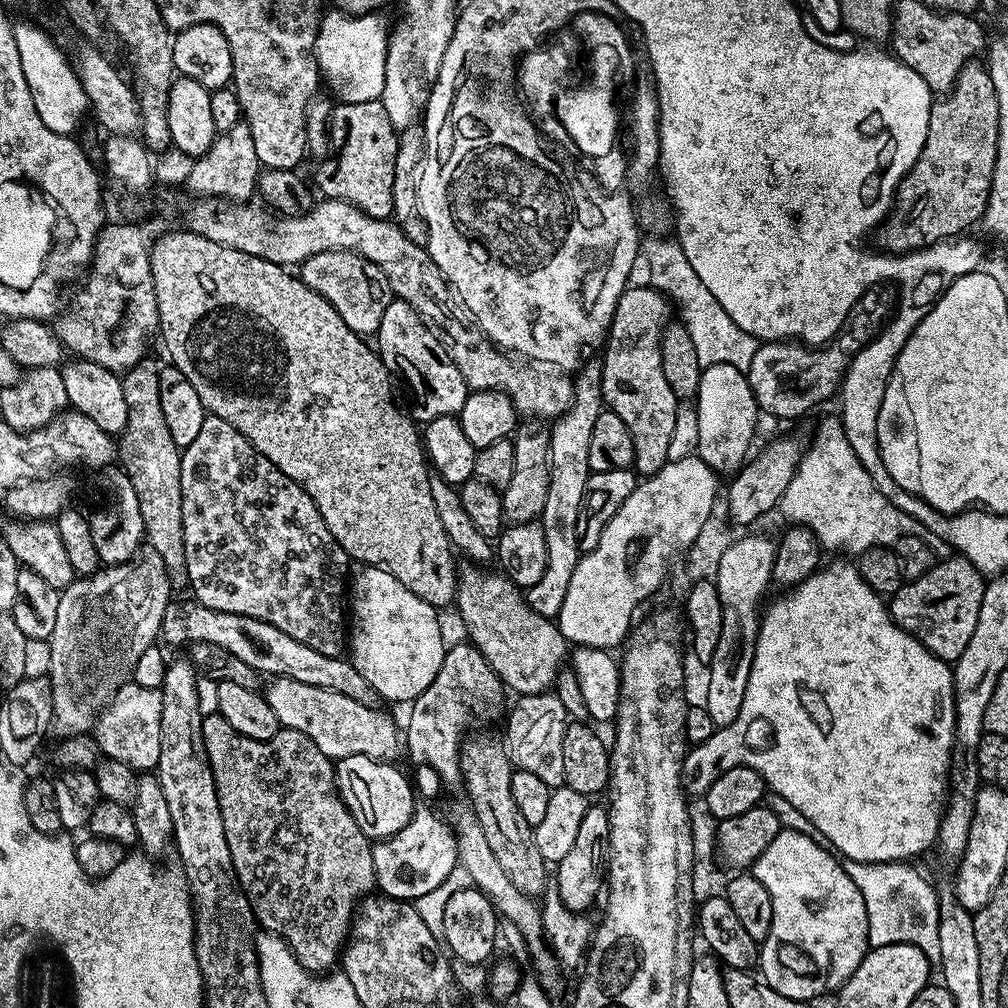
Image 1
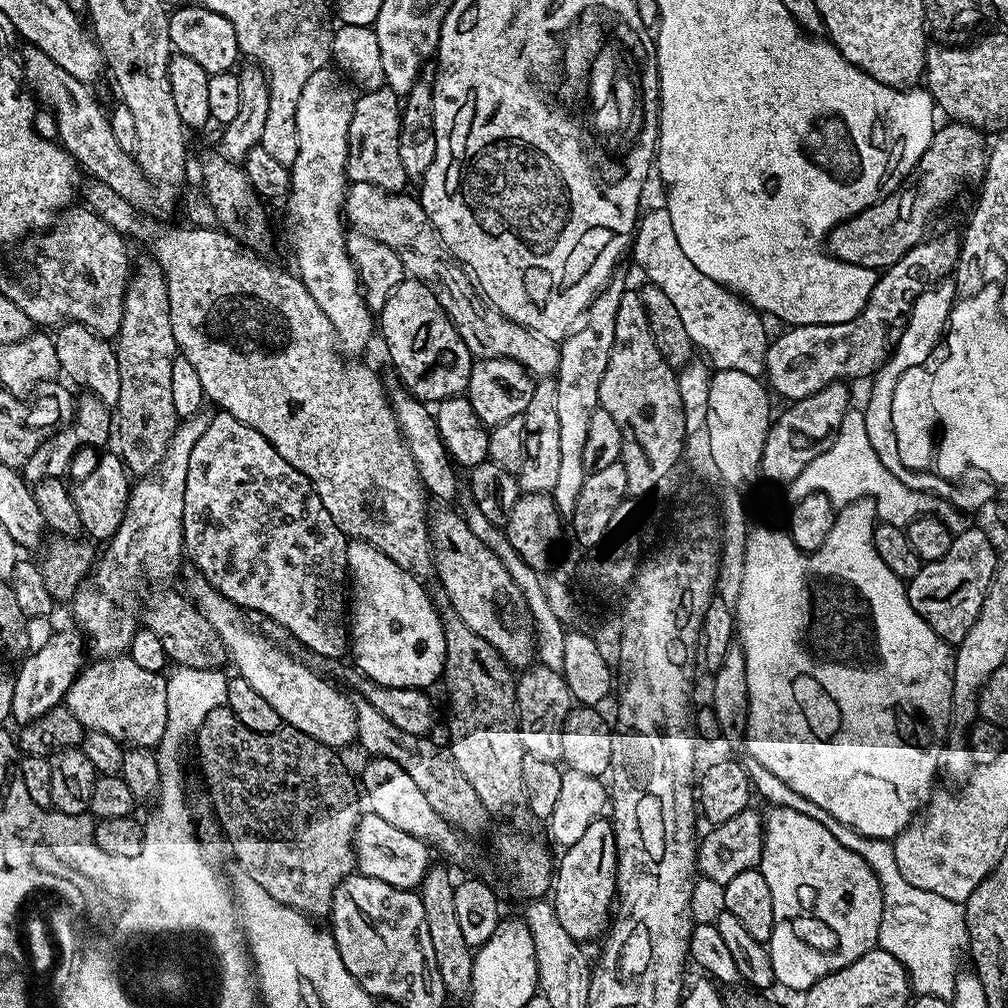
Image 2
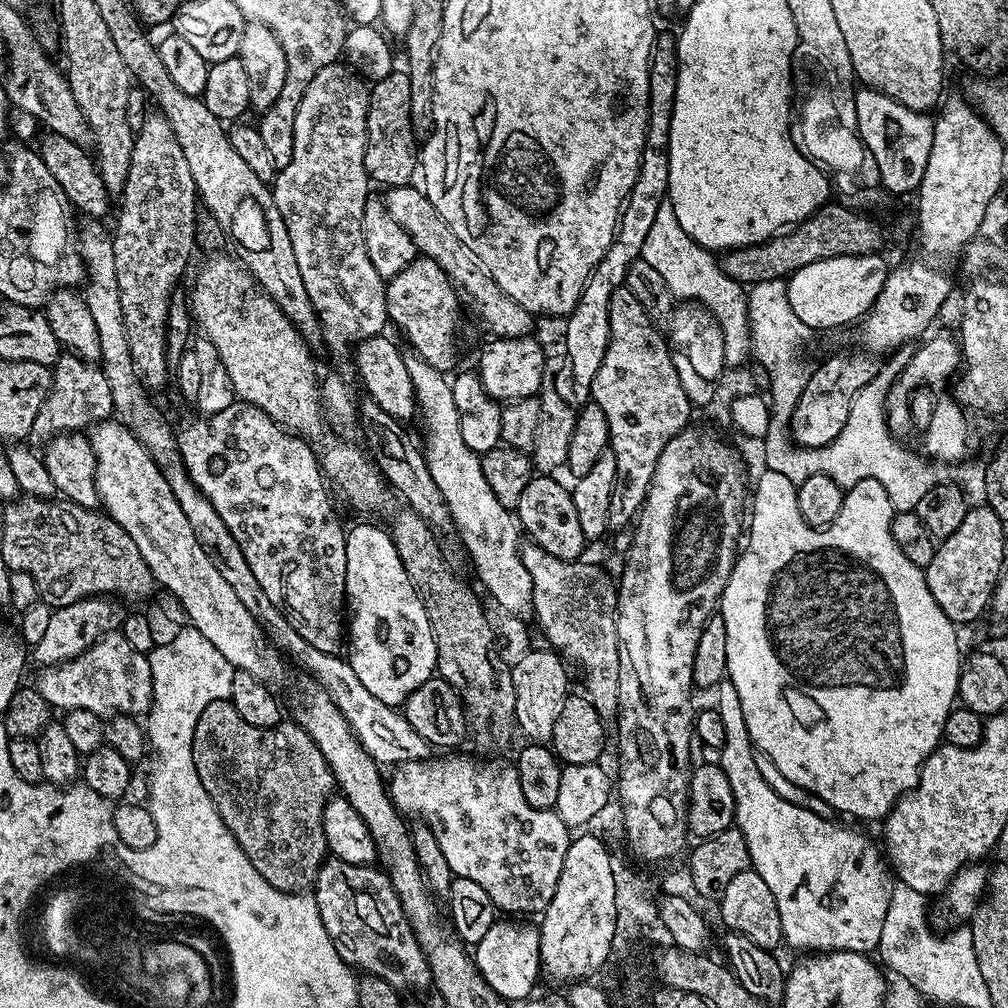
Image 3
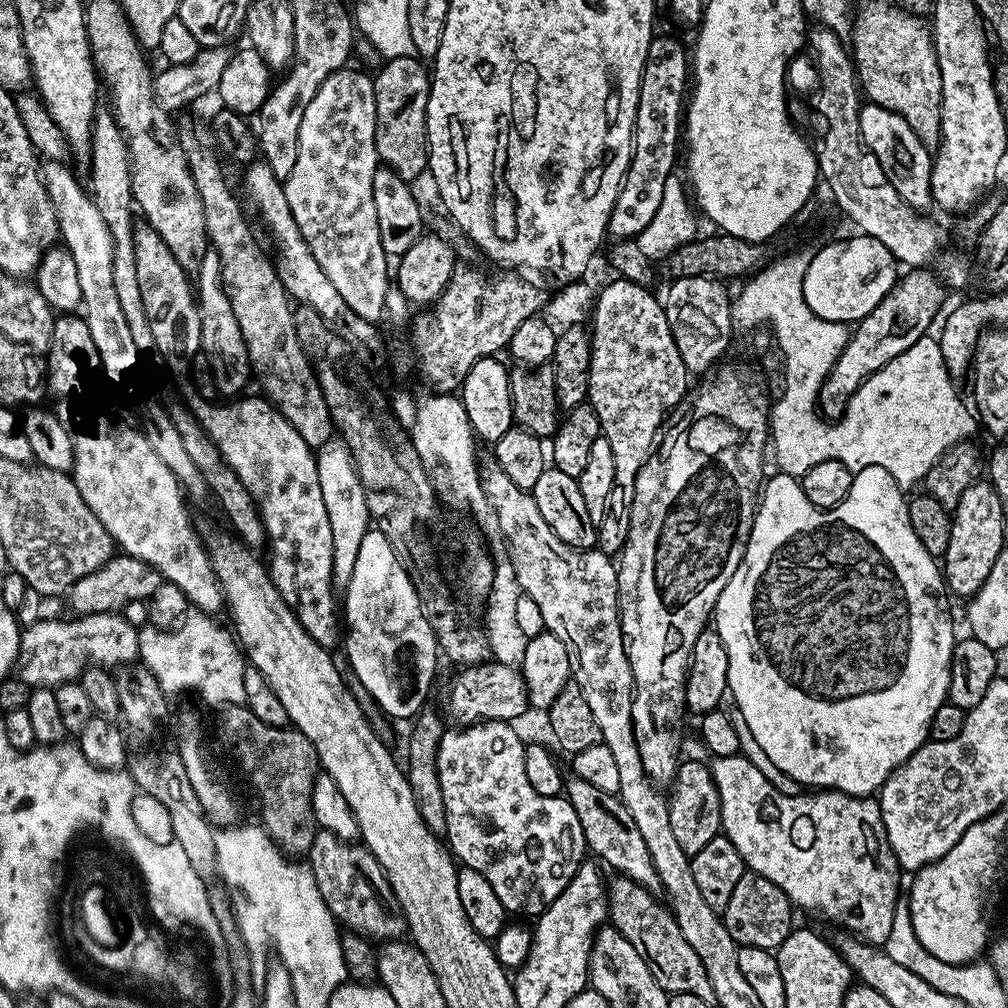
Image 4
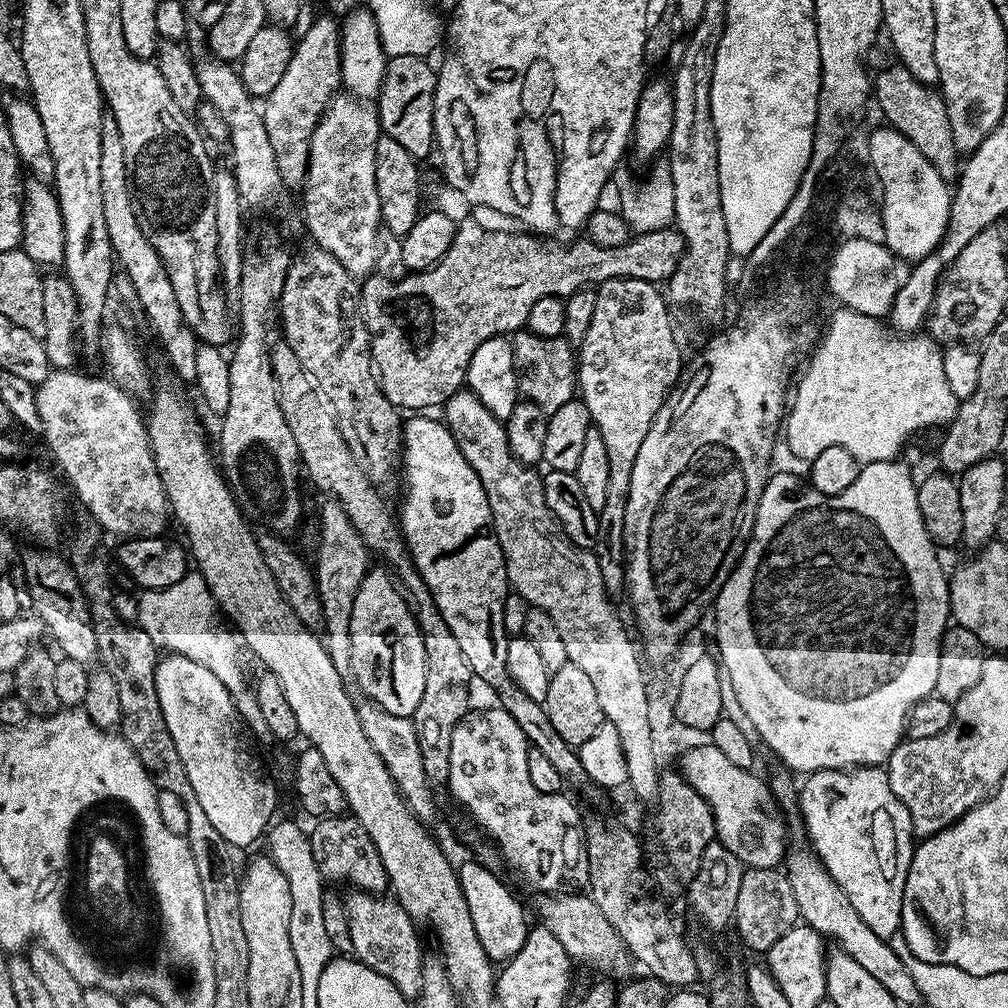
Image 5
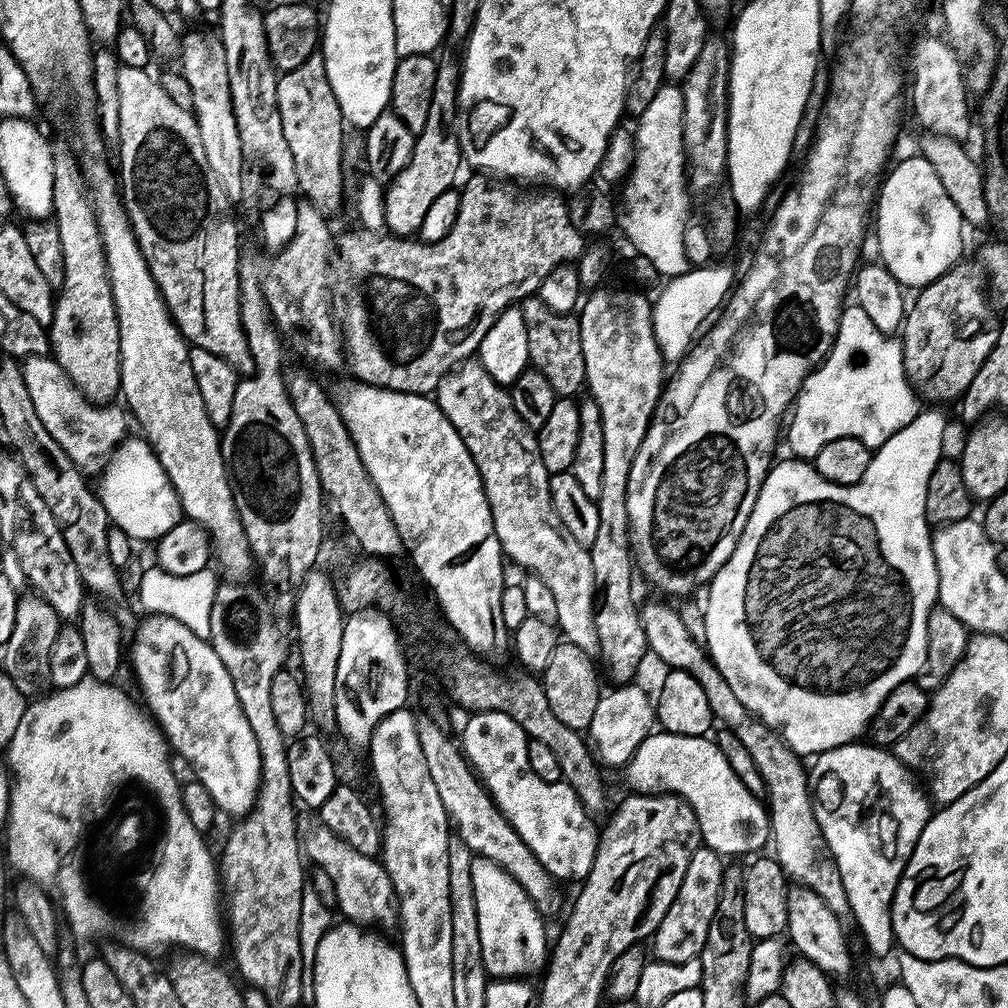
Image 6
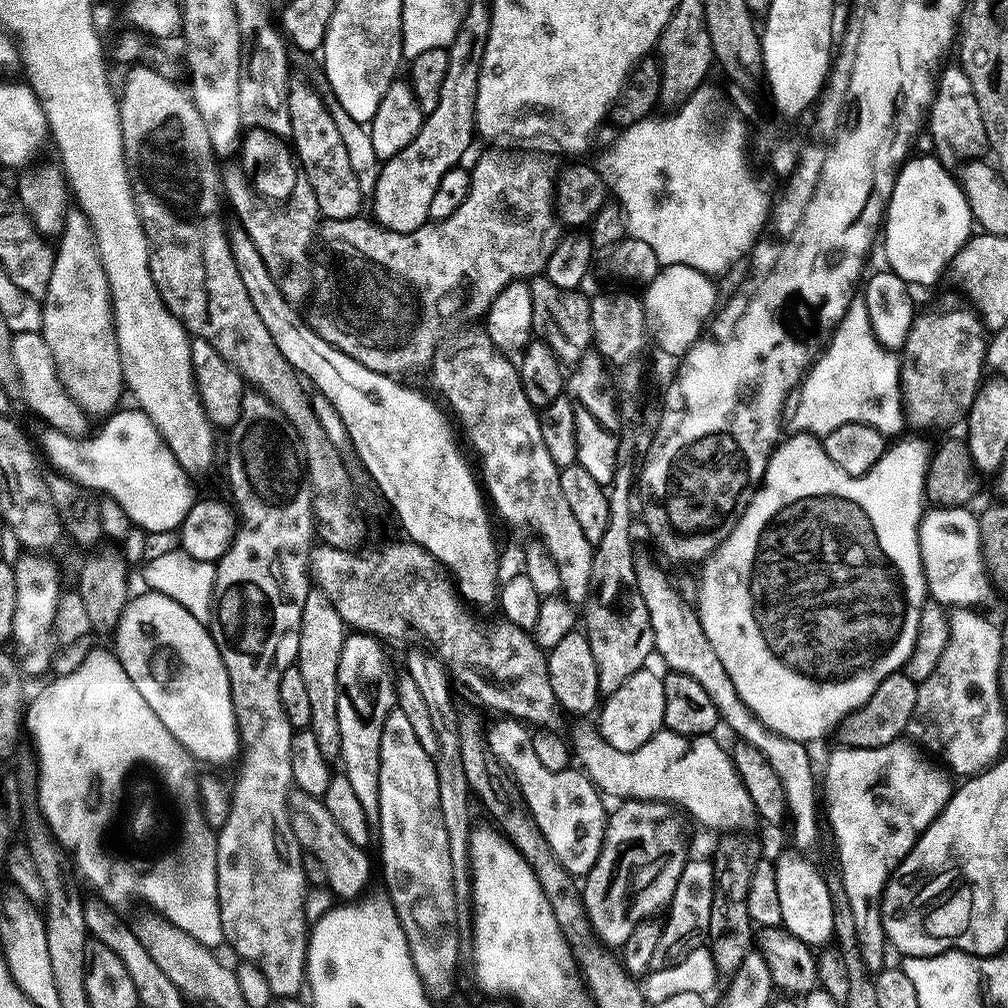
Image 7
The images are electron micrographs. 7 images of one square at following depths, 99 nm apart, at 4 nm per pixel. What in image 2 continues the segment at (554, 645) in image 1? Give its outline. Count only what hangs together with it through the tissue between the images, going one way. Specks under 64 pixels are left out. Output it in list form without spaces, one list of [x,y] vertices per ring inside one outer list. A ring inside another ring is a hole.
[[[436,506],[428,517],[428,537],[432,543],[432,563],[435,579],[440,579],[448,595],[451,611],[484,638],[516,670],[533,663],[536,655],[536,634],[532,615],[526,606],[522,590],[518,590],[509,570],[494,550],[470,530],[465,517],[452,506]]]

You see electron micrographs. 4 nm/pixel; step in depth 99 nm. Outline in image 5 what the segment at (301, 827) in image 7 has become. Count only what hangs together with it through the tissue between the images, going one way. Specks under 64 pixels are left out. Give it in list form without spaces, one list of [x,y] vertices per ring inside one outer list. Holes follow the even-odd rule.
[[[352,890],[349,893],[344,900],[344,908],[355,959],[382,974],[382,978],[389,980],[405,998],[419,997],[426,953],[416,933],[417,923],[395,899],[375,900],[372,897],[375,895],[368,890]]]

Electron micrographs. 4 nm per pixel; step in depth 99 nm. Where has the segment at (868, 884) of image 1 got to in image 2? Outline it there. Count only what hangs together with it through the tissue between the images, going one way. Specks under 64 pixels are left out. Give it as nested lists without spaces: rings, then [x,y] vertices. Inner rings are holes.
[[[848,834],[843,837],[843,842],[870,865],[884,891],[878,947],[886,954],[894,954],[894,958],[898,958],[898,962],[908,971],[908,983],[913,993],[951,1001],[956,977],[962,968],[960,955],[965,955],[968,942],[963,903],[942,898],[942,894],[930,894],[930,890],[918,890],[918,886],[910,886],[894,862],[894,850],[889,841]]]

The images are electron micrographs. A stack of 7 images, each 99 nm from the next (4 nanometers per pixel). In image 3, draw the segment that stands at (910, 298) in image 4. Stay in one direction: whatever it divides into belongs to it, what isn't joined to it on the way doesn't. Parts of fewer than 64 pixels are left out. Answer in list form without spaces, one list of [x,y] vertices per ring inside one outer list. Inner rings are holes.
[[[867,350],[855,351],[836,352],[826,357],[816,369],[811,369],[806,386],[792,411],[790,432],[799,447],[821,448],[834,442],[834,438],[842,434],[842,426],[846,426],[846,418],[850,418],[850,410],[858,394],[876,378],[877,357]]]

